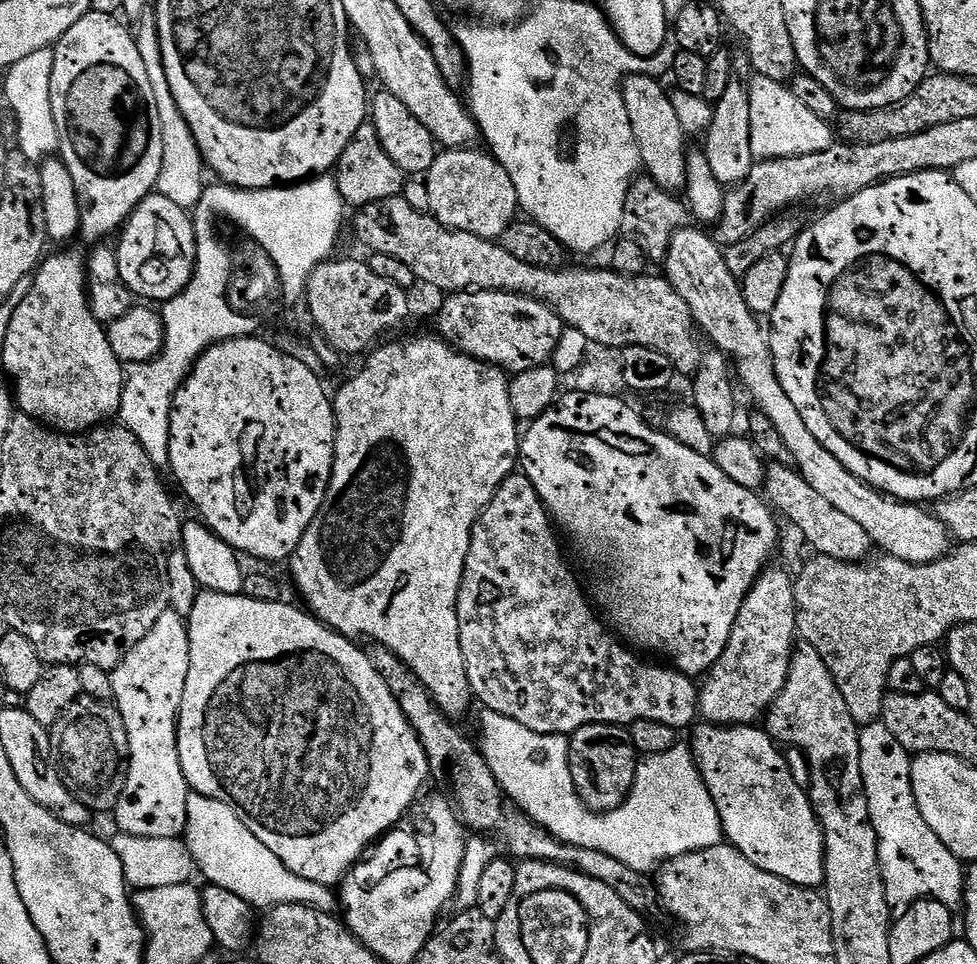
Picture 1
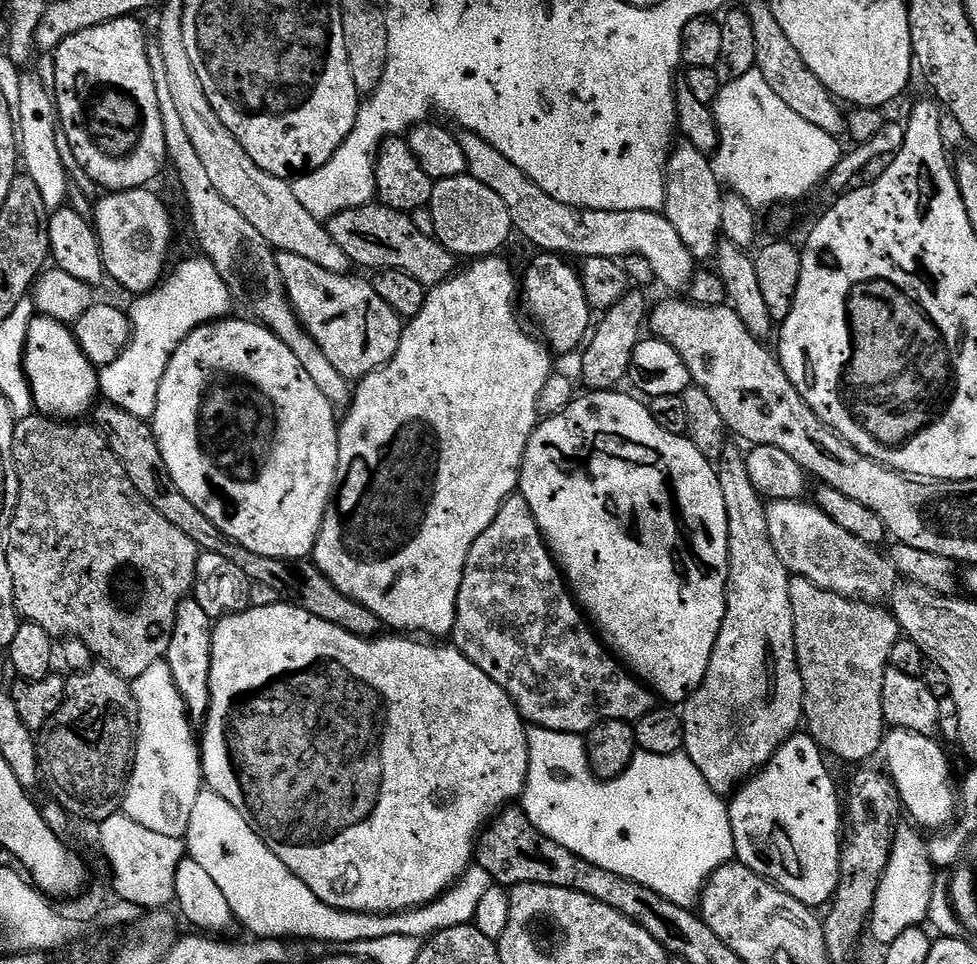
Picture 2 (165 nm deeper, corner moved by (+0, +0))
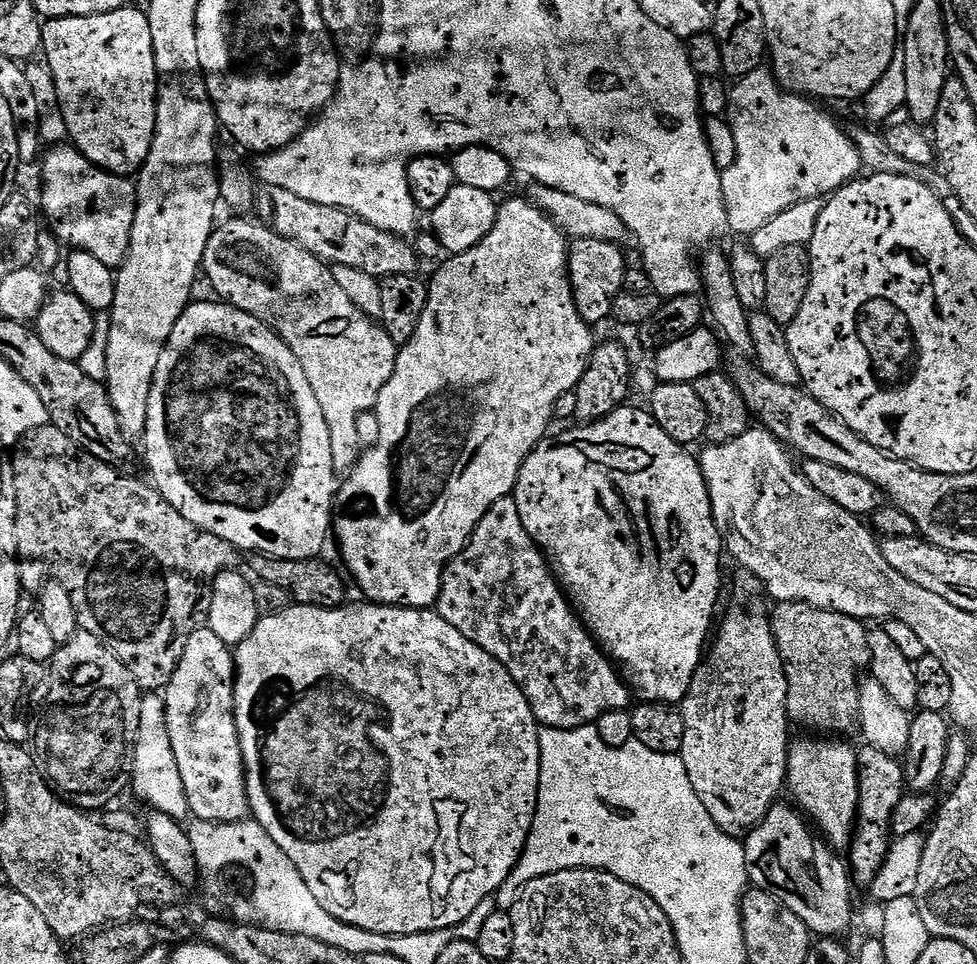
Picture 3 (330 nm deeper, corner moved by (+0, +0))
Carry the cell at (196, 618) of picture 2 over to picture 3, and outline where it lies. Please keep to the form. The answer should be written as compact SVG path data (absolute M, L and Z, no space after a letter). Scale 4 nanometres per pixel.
M196 626L188 635L182 658L176 661L176 669L168 687L162 692L171 745L174 746L174 756L178 758L182 784L186 786L188 811L197 820L236 824L240 820L248 820L250 816L244 758L236 725L235 678L236 661L233 649L224 644L222 638L214 634L214 630L206 626Z

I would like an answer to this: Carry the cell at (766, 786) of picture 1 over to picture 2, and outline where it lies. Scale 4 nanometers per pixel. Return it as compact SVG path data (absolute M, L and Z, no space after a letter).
M797 734L791 736L779 750L768 759L767 764L759 769L755 774L747 777L735 789L734 795L728 804L728 813L730 814L730 826L734 834L734 846L736 847L735 859L739 863L744 864L750 870L754 870L754 874L765 876L771 884L777 884L786 894L790 894L794 898L798 898L798 902L802 902L807 908L820 910L831 901L836 894L836 887L840 881L840 846L842 843L842 796L836 793L836 780L832 777L830 769L824 765L826 759L825 753L819 744L816 743L811 734Z

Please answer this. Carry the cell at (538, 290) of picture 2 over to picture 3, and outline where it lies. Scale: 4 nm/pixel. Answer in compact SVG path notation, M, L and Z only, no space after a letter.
M598 238L571 241L568 250L568 277L578 312L590 326L597 326L616 311L616 299L624 291L624 275L630 267L630 261L624 257L624 250L621 245L599 241Z

